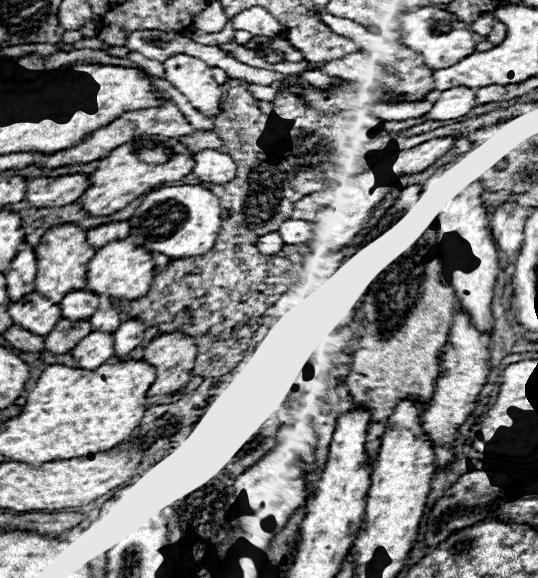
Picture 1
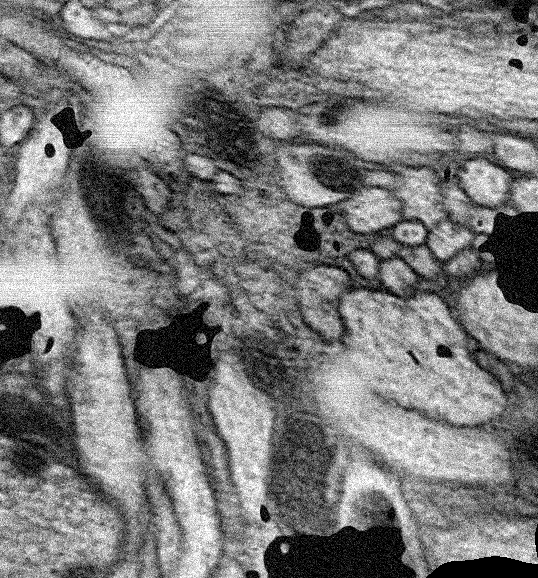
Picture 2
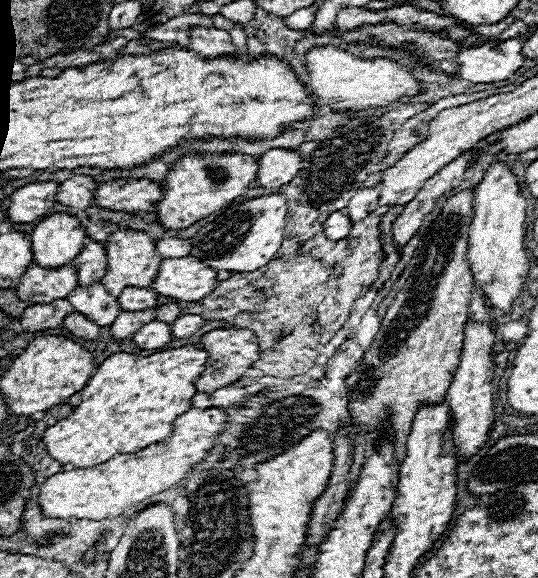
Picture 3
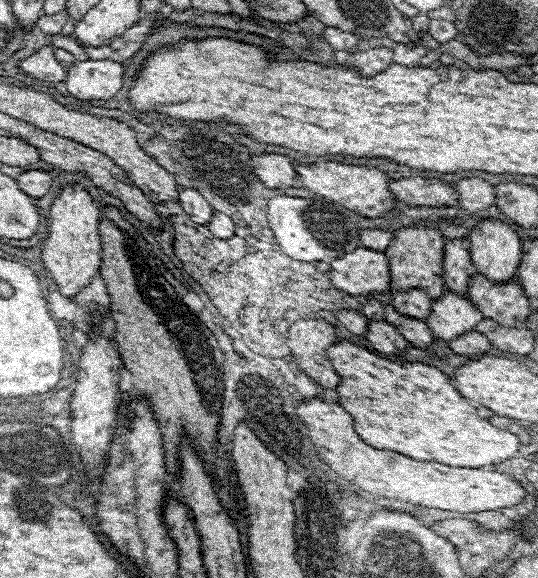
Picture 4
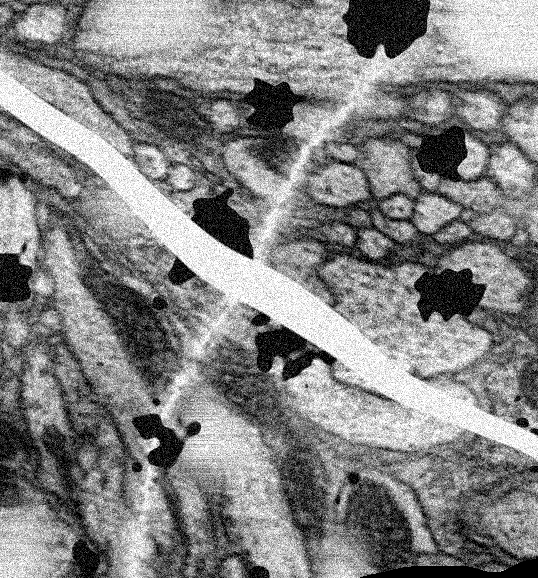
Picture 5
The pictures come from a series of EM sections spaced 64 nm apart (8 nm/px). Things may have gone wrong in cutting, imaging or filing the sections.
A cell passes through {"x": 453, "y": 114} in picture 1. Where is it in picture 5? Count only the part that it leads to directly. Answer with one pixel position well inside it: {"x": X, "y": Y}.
{"x": 49, "y": 23}

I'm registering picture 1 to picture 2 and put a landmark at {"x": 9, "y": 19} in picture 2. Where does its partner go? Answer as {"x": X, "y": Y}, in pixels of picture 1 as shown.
{"x": 525, "y": 106}

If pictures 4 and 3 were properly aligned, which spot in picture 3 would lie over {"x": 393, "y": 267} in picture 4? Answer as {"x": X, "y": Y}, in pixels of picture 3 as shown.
{"x": 157, "y": 270}

